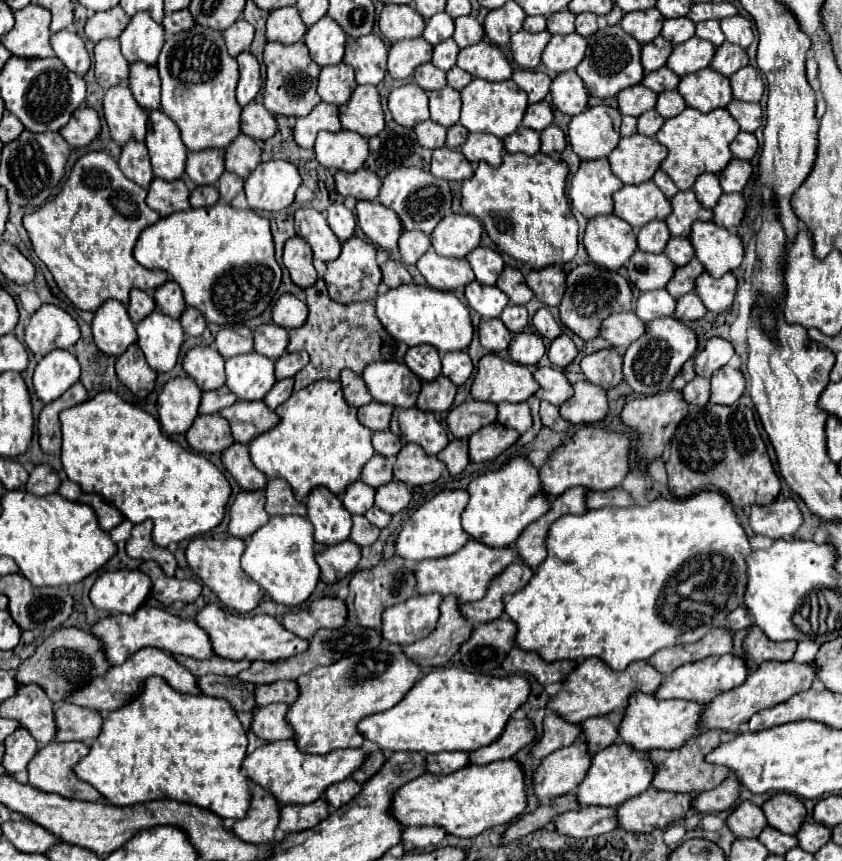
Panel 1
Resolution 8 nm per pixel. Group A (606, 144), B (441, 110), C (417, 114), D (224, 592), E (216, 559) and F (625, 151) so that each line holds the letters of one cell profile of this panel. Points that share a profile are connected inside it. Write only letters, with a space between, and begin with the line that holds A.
A
B
C
D E
F

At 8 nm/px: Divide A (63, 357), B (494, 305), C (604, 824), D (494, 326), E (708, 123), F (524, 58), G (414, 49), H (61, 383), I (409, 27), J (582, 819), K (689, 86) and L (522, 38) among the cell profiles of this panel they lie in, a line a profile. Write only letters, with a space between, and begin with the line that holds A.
A H
B
C J
D
E
F L
G
I
K

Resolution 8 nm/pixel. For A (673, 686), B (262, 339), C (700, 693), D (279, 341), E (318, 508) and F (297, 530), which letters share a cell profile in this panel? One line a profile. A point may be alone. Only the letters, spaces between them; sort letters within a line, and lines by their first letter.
A C
B D
E
F

